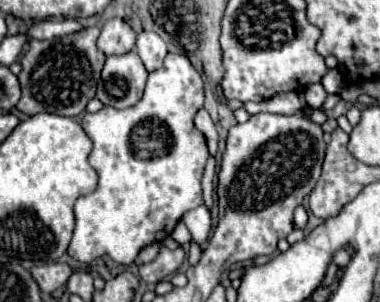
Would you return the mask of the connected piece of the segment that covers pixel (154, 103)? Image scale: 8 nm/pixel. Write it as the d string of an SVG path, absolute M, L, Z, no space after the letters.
M167 54L159 70L147 78L143 98L125 110L105 106L95 114L83 116L83 130L93 142L89 164L99 174L99 184L91 194L81 196L75 202L75 234L69 244L69 256L79 262L93 262L99 256L109 256L117 264L133 264L141 248L161 242L171 236L173 228L187 210L203 204L201 176L209 158L205 136L195 130L193 116L203 106L203 80L199 72L189 64L187 56Z

